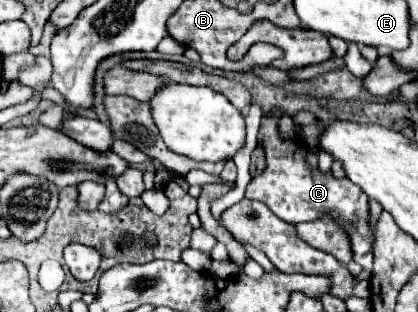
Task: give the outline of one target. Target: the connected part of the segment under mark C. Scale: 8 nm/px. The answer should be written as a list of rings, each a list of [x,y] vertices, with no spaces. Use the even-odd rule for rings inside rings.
[[[274,108],[270,114],[262,118],[258,144],[266,152],[266,170],[252,178],[246,188],[248,200],[264,202],[278,218],[290,224],[312,222],[322,216],[330,216],[336,220],[350,238],[352,258],[364,268],[372,270],[372,244],[374,244],[374,224],[370,224],[368,214],[368,196],[348,178],[334,178],[332,172],[320,172],[318,168],[308,168],[306,164],[306,146],[296,140],[284,140],[278,132],[278,120],[282,112]]]

